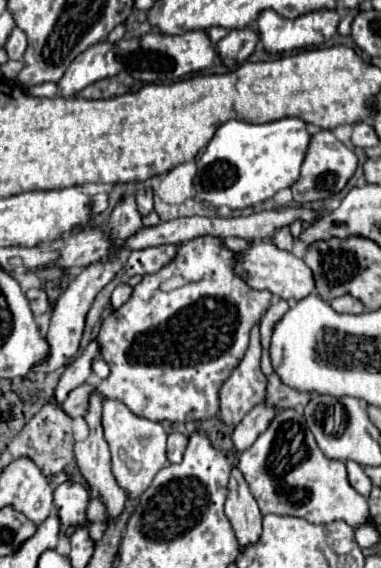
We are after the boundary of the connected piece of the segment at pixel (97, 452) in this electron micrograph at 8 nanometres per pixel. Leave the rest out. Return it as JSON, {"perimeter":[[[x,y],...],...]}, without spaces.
{"perimeter":[[[93,393],[93,399],[89,399],[89,411],[85,415],[85,421],[89,425],[89,437],[83,439],[83,441],[77,441],[75,443],[75,461],[83,473],[83,477],[87,479],[91,491],[95,491],[95,495],[99,495],[103,499],[103,503],[107,505],[107,513],[109,513],[109,519],[111,517],[117,517],[123,507],[125,507],[125,501],[127,501],[127,495],[121,487],[117,487],[117,481],[113,479],[113,473],[111,473],[111,455],[109,455],[109,443],[105,443],[105,435],[101,431],[101,395],[99,393]]]}

